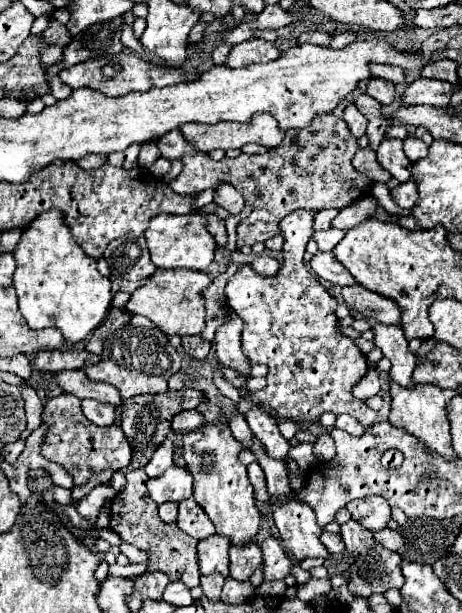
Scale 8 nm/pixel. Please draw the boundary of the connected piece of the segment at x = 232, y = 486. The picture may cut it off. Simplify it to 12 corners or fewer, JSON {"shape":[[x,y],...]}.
{"shape":[[217,404],[183,436],[193,496],[235,546],[255,542],[243,444]]}

